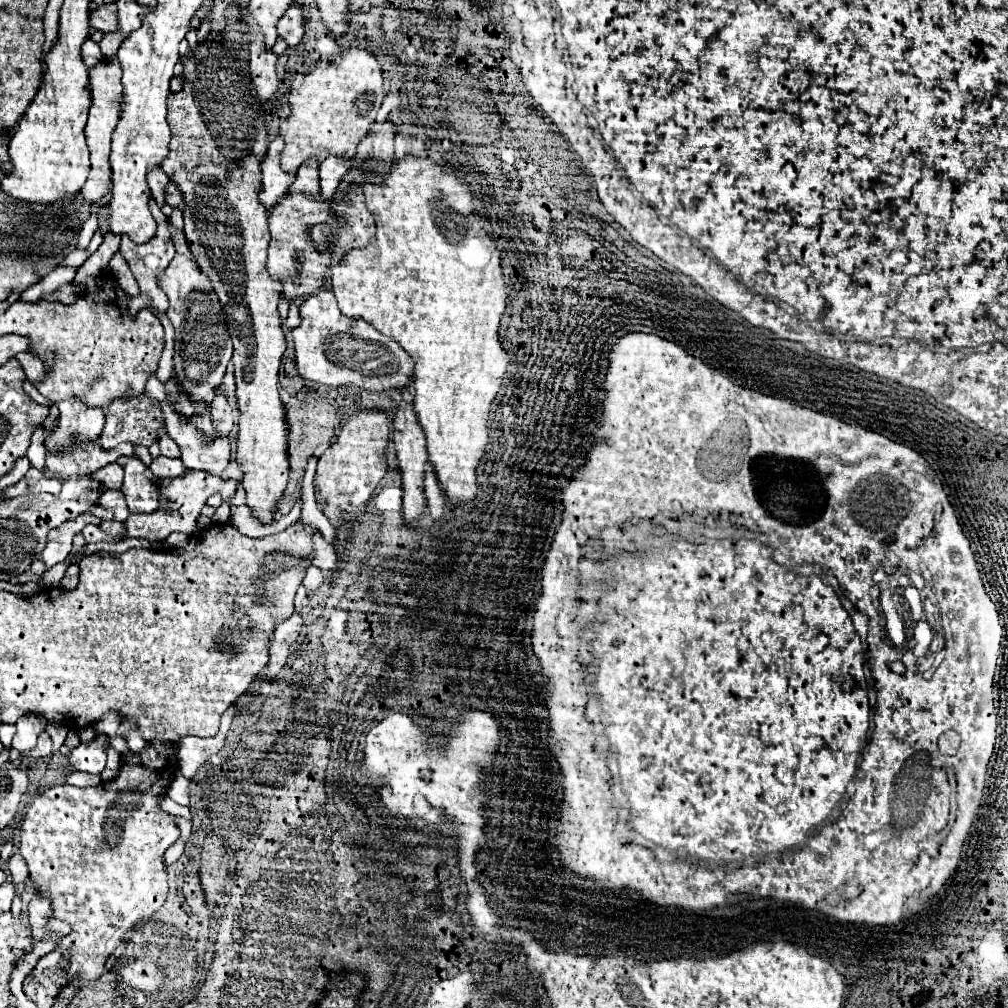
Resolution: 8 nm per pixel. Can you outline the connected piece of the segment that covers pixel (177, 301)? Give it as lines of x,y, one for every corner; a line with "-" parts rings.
176,255
168,269
160,273
160,289
168,295
170,309
166,317
174,325
174,369
178,383
196,401
210,401
214,397
214,387
222,383
226,365
232,359
232,341
224,321
222,305
194,259

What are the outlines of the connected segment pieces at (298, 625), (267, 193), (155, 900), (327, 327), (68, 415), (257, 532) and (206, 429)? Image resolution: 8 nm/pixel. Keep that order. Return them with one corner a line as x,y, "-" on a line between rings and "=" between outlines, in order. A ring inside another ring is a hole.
294,615
286,619
284,623
276,625
276,629
270,635
270,645
268,645
268,673
262,673
266,681
274,681
278,677
278,671
286,665
288,651
290,647
298,641
302,629
302,619
300,615
=
274,137
270,141
266,159
262,163
262,191
260,201
266,209
272,209
272,205
290,189
290,185
296,179
296,173
288,173
280,167
280,153
284,147
282,137
=
148,741
140,753
122,753
122,767
116,779
88,789
68,784
55,786
40,793
28,807
20,853
28,863
34,889
50,897
54,913
60,917
66,915
72,925
72,933
58,943
64,949
64,957
70,959
68,979
78,975
82,983
96,981
112,951
140,927
144,917
150,917
164,905
168,895
164,853
176,843
180,831
176,817
160,807
160,795
166,793
176,769
176,745
172,741
=
332,291
308,297
300,307
302,325
292,331
296,347
296,367
304,379
328,387
354,385
366,391
404,389
412,381
412,359
390,337
380,335
364,321
348,319
340,313
=
60,401
60,427
50,435
46,451
70,451
70,441
96,441
104,429
104,411
80,401
=
299,499
287,515
282,515
271,524
262,524
256,519
246,505
230,507
230,523
240,533
251,538
263,538
285,530
300,519
302,502
=
164,401
164,419
166,419
166,433
178,443
180,451
182,451
182,463
186,465
186,469
196,469
196,471
206,471
206,473
212,473
212,475
222,475
228,461
230,461
230,441
228,437
220,437
214,427
212,427
212,421
210,421
210,405
208,407
208,413
202,415
202,417
192,417
192,419
182,419
174,407

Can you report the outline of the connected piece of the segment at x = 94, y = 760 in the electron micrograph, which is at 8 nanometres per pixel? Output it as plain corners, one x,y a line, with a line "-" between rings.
104,733
100,737
94,737
90,743
80,743
70,753
70,765
78,771
102,773
102,769
106,767
106,749
108,747
110,747
110,737

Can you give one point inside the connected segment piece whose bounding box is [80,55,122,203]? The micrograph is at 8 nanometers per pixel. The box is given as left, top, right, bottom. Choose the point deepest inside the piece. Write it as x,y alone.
105,78

